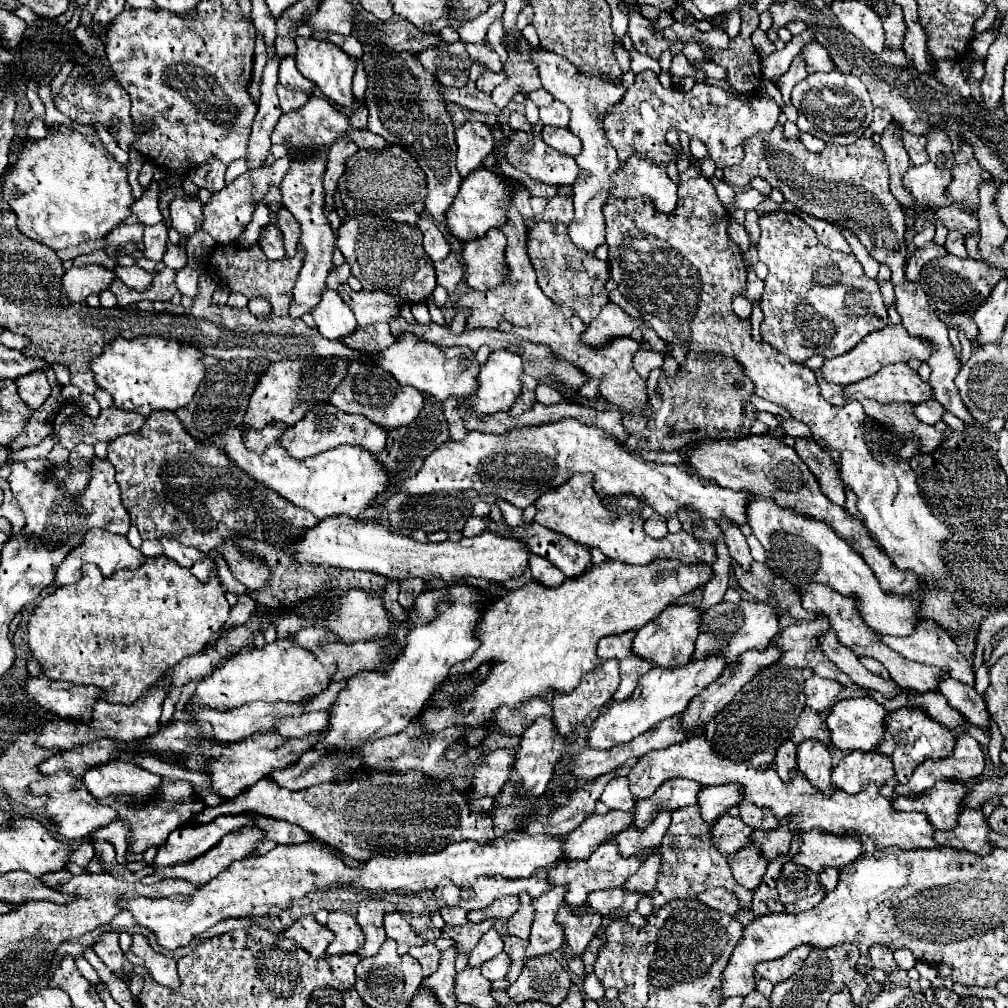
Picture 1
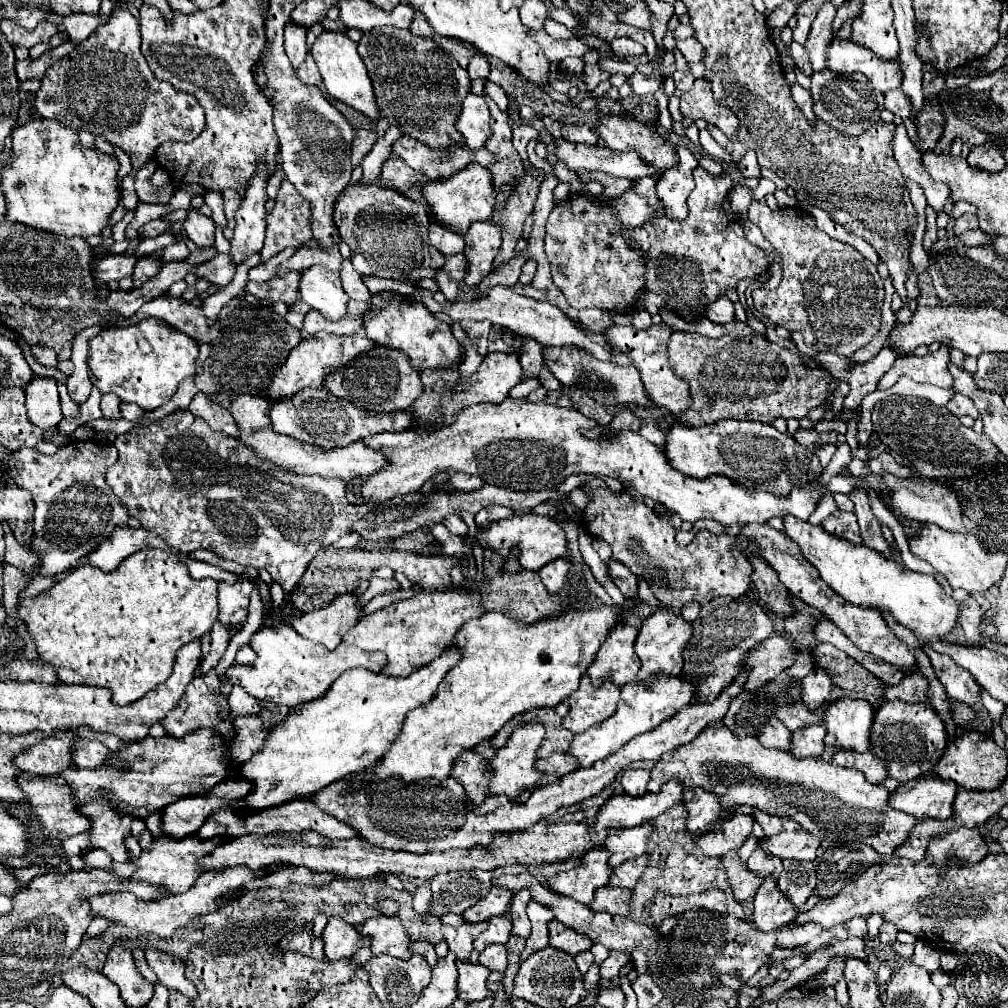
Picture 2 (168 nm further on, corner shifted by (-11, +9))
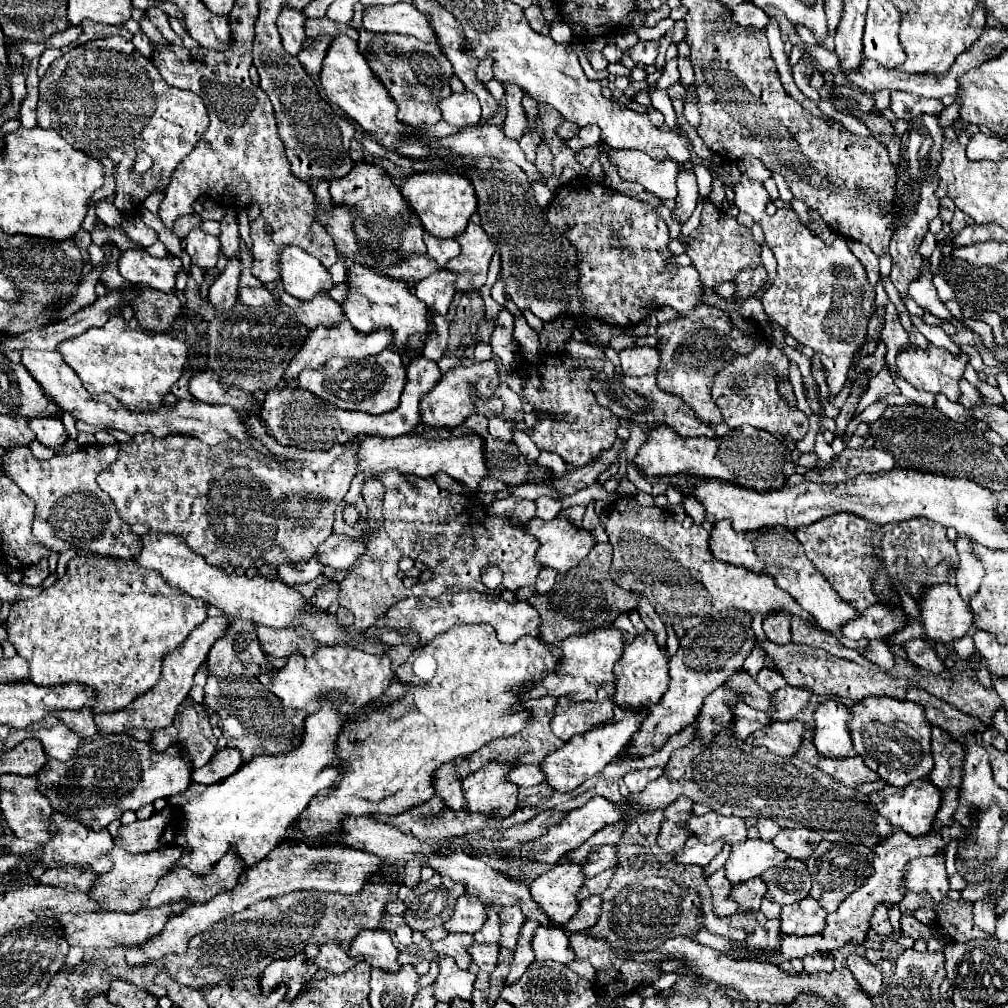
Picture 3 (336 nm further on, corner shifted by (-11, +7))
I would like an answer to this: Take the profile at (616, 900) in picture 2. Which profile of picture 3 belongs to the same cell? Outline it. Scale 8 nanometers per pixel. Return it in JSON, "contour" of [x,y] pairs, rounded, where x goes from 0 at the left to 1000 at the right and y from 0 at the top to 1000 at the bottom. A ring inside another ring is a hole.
{"contour":[[[588,888],[588,890],[578,892],[578,896],[576,896],[572,908],[561,918],[563,924],[568,924],[568,926],[570,926],[570,924],[586,922],[586,920],[592,916],[594,908],[596,908],[596,896],[598,896],[596,888]]]}

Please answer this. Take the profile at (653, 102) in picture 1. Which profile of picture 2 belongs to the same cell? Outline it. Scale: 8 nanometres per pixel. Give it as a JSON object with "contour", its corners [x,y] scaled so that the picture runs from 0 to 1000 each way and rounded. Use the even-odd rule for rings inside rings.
{"contour":[[[691,78],[688,88],[676,94],[676,112],[678,116],[699,118],[703,124],[713,126],[723,136],[729,134],[729,128],[733,126],[727,110],[707,98],[705,84],[701,84],[699,78]]]}

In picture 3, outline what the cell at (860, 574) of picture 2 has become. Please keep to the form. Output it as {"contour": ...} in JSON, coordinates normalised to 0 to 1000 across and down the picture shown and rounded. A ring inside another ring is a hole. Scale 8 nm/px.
{"contour":[[[941,578],[916,586],[916,594],[910,594],[910,600],[916,630],[924,636],[943,640],[955,632],[965,618],[963,602],[951,592],[949,582]]]}

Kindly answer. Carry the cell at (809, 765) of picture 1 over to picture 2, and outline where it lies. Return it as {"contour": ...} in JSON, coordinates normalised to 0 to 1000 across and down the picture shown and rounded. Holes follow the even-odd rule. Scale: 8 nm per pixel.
{"contour":[[[801,719],[791,723],[785,729],[785,747],[793,753],[799,751],[813,751],[816,747],[816,731],[818,731],[818,723],[816,719]]]}

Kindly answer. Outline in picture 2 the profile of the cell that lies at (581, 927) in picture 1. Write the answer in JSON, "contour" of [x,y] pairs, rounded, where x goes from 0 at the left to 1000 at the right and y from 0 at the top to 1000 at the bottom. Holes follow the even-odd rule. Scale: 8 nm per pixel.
{"contour":[[[553,914],[545,916],[545,938],[549,941],[561,943],[566,949],[570,949],[576,943],[586,941],[586,934],[582,934],[582,930],[578,930],[576,926],[570,926],[568,922],[563,922],[561,918],[555,918]]]}

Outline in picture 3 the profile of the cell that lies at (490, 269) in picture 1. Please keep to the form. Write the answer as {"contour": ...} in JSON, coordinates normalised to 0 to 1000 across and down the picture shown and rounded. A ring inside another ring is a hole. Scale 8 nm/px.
{"contour":[[[465,221],[461,231],[457,231],[453,239],[457,243],[457,251],[455,255],[447,257],[443,267],[455,269],[451,285],[463,291],[467,287],[475,287],[481,283],[491,243],[487,241],[487,237],[483,237],[483,231],[475,221]]]}

